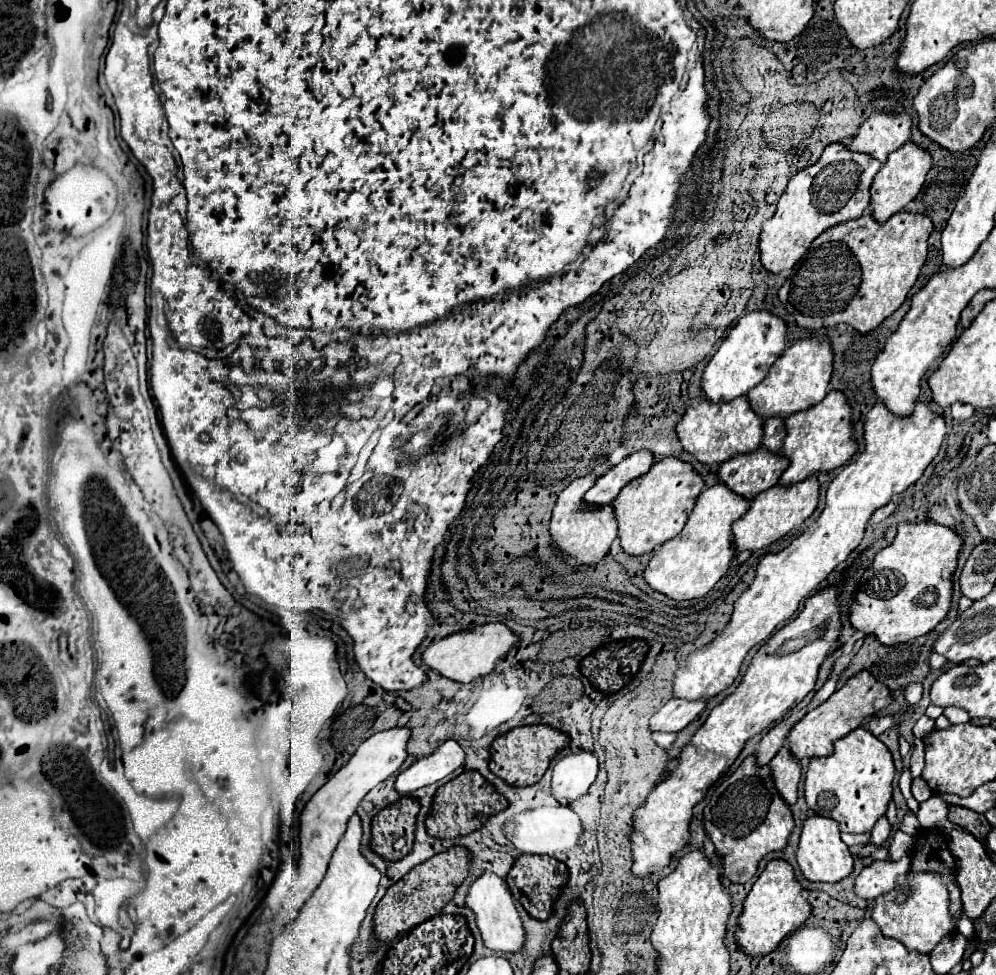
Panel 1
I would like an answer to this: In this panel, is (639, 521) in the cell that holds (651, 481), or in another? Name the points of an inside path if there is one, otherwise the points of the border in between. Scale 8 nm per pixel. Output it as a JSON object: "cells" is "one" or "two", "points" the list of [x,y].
{"cells":"one","points":[[647,501]]}

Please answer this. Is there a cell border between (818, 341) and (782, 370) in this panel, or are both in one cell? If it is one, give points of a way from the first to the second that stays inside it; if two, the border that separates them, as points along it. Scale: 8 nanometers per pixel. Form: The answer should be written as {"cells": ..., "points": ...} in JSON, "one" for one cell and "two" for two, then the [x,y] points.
{"cells":"one","points":[[798,354]]}

